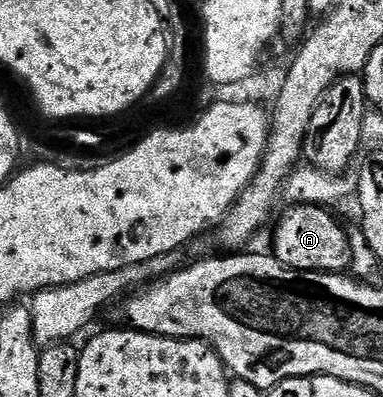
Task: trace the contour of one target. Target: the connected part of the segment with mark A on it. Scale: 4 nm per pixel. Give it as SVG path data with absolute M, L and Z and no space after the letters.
M292 205L275 226L273 257L289 270L324 270L326 274L346 271L350 264L348 231L339 227L330 209L321 206Z

